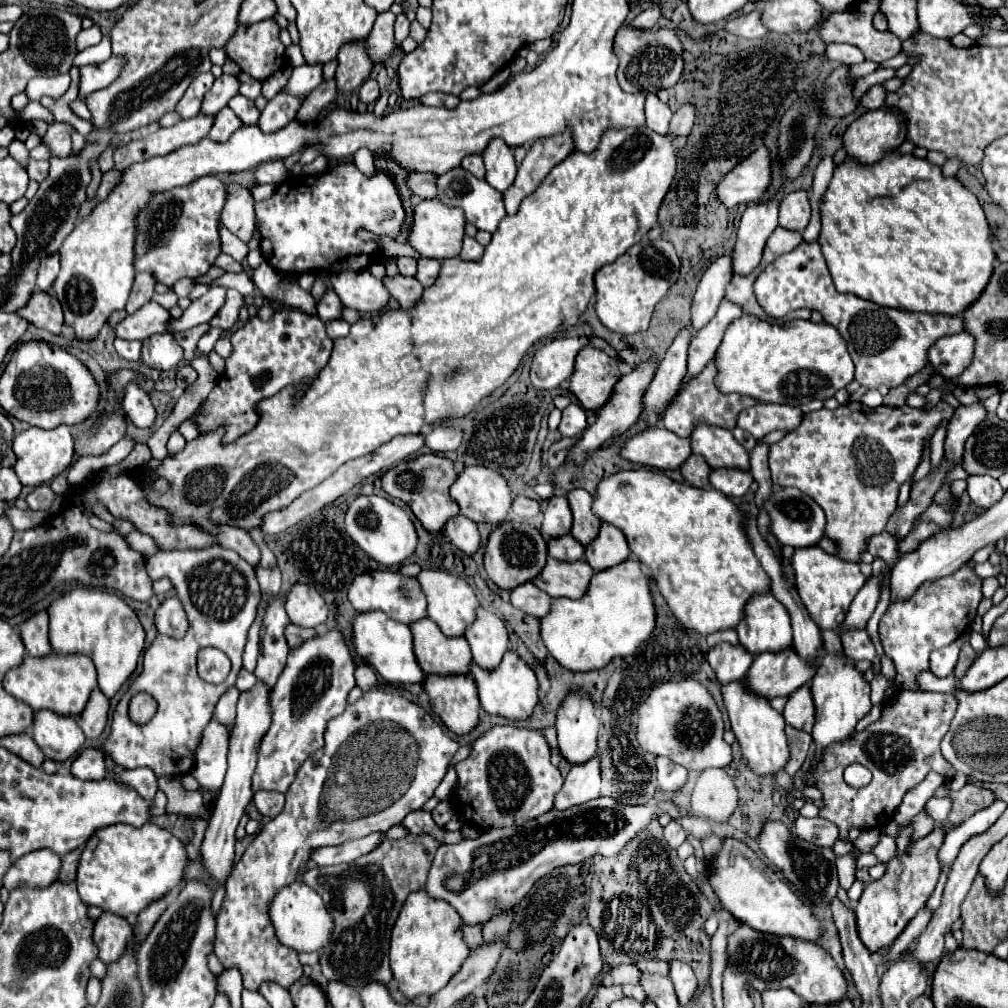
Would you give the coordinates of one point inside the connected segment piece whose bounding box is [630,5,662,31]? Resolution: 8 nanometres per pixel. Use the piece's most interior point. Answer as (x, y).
(647, 20)

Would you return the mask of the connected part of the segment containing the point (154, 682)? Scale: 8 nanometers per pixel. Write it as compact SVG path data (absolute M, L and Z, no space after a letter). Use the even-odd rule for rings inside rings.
M212 545L204 551L160 551L146 561L146 569L154 581L168 577L174 583L178 599L184 603L190 619L190 629L184 639L178 641L170 637L156 637L144 651L142 673L134 679L112 713L112 729L104 741L104 751L108 751L112 759L126 769L152 767L156 777L182 775L194 767L202 731L212 721L220 695L228 687L234 687L236 675L242 669L246 635L260 603L260 587L254 567L240 559L234 551L220 545ZM202 647L216 647L232 661L232 671L224 683L212 685L198 677L196 653ZM140 691L150 693L158 703L156 715L144 725L134 723L128 715L128 703Z

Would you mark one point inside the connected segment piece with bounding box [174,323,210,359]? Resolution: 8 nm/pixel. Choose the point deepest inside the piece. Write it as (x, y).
(188, 339)

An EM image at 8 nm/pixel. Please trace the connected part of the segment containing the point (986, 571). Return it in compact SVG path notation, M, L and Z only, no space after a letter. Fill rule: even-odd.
M986 561L986 563L982 563L982 565L976 565L976 573L982 575L982 579L986 579L986 577L996 577L1000 571L1002 571L1002 565L992 565L990 561Z

